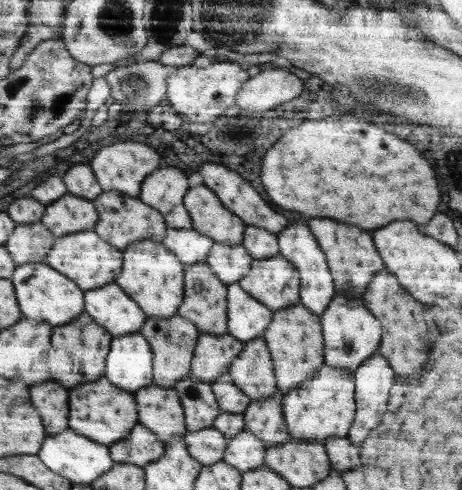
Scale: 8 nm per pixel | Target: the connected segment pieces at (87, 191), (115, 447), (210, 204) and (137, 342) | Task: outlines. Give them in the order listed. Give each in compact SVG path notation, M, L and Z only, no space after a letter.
M88 164L72 166L62 179L67 186L67 193L73 196L83 197L94 202L103 192Z
M139 422L126 439L109 446L114 464L134 464L144 468L158 460L165 450L166 444Z
M203 184L192 187L187 194L188 200L183 204L188 204L187 212L192 212L194 230L218 244L236 246L243 242L247 225L222 204L211 188Z
M142 332L114 338L106 360L106 378L135 393L153 384L153 354Z

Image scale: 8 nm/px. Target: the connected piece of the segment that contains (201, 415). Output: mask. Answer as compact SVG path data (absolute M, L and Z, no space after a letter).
M189 374L186 378L179 380L174 388L182 403L186 429L196 432L212 427L222 409L216 400L211 383L196 380Z

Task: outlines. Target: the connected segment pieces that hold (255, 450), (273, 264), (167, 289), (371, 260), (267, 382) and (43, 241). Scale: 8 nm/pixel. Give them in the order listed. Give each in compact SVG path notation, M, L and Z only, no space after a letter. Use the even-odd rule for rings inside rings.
M248 430L232 436L227 444L227 452L223 456L226 464L234 466L242 474L264 465L266 446L260 438L256 438Z
M282 254L274 255L254 261L250 273L238 284L272 311L282 311L300 303L302 276Z
M140 240L123 250L123 269L115 283L134 298L147 316L170 318L186 298L186 270L175 253L162 242Z
M312 218L308 224L312 224L312 232L316 232L316 240L320 240L320 244L324 244L324 252L328 252L327 264L332 264L331 276L336 276L336 288L340 288L341 293L346 292L352 300L360 301L374 274L384 268L384 262L374 248L372 236L356 226L334 222L328 218ZM346 283L354 286L346 290L344 286Z
M263 337L244 343L244 349L230 364L228 373L233 383L252 400L271 399L280 392L274 363Z
M40 222L17 225L4 246L12 261L18 265L40 263L47 259L56 237Z

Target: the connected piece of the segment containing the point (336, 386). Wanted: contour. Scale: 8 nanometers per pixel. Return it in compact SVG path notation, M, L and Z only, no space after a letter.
M323 366L314 379L302 383L282 397L282 412L289 436L294 440L347 438L355 420L355 372Z

